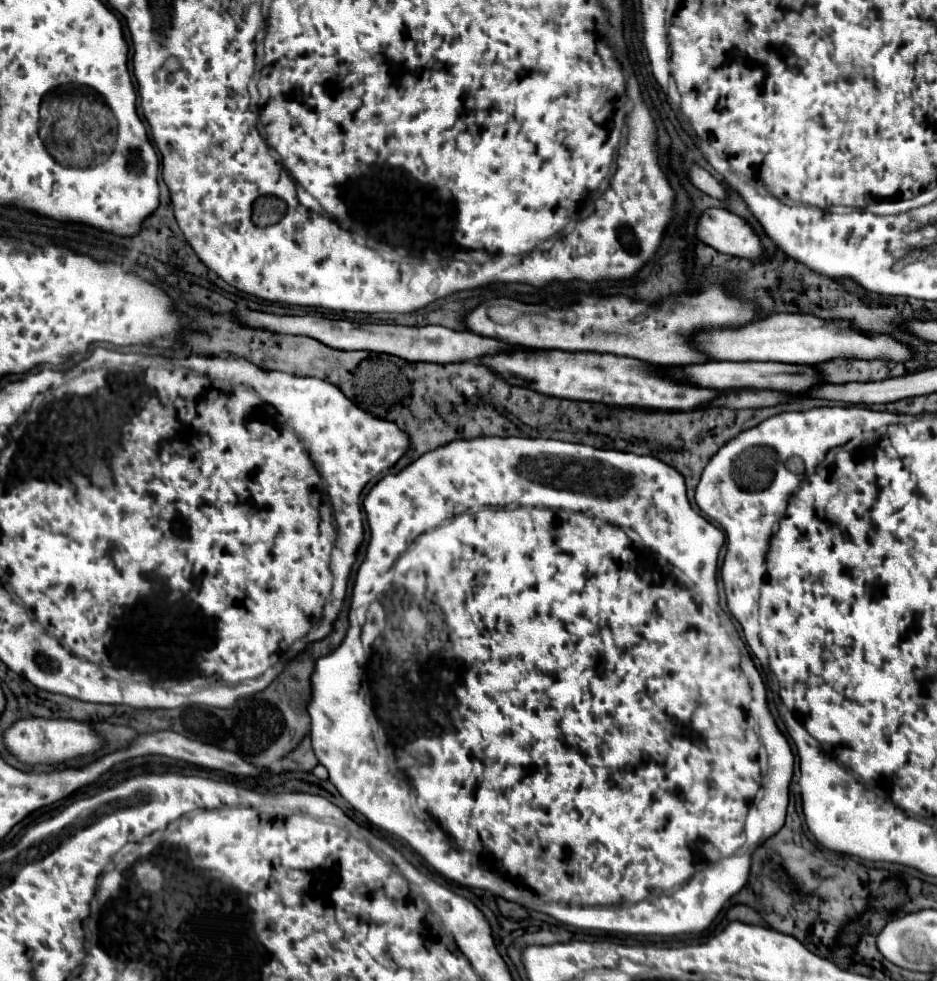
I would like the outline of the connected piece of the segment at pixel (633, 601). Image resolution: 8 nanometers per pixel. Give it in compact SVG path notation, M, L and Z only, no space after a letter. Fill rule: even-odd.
M480 437L480 439L470 439L470 441L462 441L462 439L458 439L458 441L452 441L452 443L448 443L448 445L446 445L446 447L440 447L440 449L436 449L436 451L430 451L430 453L426 453L426 455L422 455L422 457L420 457L420 459L416 459L416 461L414 461L414 463L412 463L412 465L408 465L408 467L404 467L404 469L402 469L402 471L400 471L400 473L398 473L398 475L386 475L386 477L384 477L384 479L380 479L380 481L378 481L378 483L376 483L376 485L374 485L374 487L372 487L372 489L370 489L370 493L368 493L368 495L366 495L366 499L364 499L364 509L366 509L366 515L367 515L367 520L368 520L368 523L370 523L370 529L372 529L372 537L370 537L370 543L368 543L368 549L366 549L366 557L364 557L364 563L362 563L362 565L360 565L360 569L358 569L358 573L356 573L356 583L354 583L354 593L352 593L352 607L350 607L350 617L348 617L348 619L350 619L350 629L348 629L348 633L346 633L346 639L344 639L344 643L342 643L342 645L340 645L340 647L338 647L338 649L336 649L336 651L332 651L332 655L326 655L326 657L324 657L324 659L318 659L318 661L316 661L316 671L314 671L314 675L312 675L312 699L310 699L310 703L308 703L308 713L310 713L310 719L312 719L312 731L310 731L310 739L312 739L312 747L314 747L314 753L316 753L316 757L318 757L318 761L320 761L320 763L322 763L322 765L324 765L324 767L326 767L326 769L328 769L328 775L330 775L330 781L332 781L332 783L334 783L334 785L336 785L336 789L338 789L338 791L340 791L340 795L342 795L342 797L344 797L344 799L346 799L346 801L348 801L348 803L350 803L350 805L352 805L352 807L354 807L354 809L356 809L356 811L358 811L358 813L362 813L362 815L364 815L364 817L366 817L366 819L368 819L368 821L370 821L370 823L374 823L374 825L375 825L375 826L376 826L376 827L377 827L377 828L379 828L379 829L381 829L381 830L382 830L382 831L385 831L385 832L387 832L387 833L392 833L392 835L394 835L394 836L396 836L396 837L397 837L397 838L398 838L398 839L402 839L402 844L404 844L404 845L406 845L406 846L407 846L407 845L409 845L409 847L410 847L410 849L411 849L411 850L412 850L412 851L413 851L413 852L416 852L416 853L418 853L418 855L420 855L420 857L422 857L422 859L424 859L424 861L426 861L426 863L428 863L428 865L430 865L430 867L432 867L432 869L434 869L434 871L438 871L438 873L440 873L440 875L442 875L442 877L444 877L444 878L445 878L445 879L450 879L450 881L456 881L456 883L458 883L458 885L460 885L460 886L464 886L464 887L467 887L467 888L478 888L478 889L481 889L481 890L483 890L483 891L486 891L486 892L490 892L490 893L494 893L494 896L495 896L495 897L497 897L497 898L504 898L504 899L505 899L505 900L508 900L508 901L511 901L511 902L515 902L515 903L518 903L518 904L520 904L520 905L522 905L522 906L524 906L524 907L526 907L526 908L528 908L528 909L532 909L532 910L535 910L535 911L540 911L540 912L542 912L542 913L545 913L545 914L546 914L546 915L549 915L549 916L552 916L552 917L553 917L553 918L554 918L554 919L556 919L556 920L558 920L558 921L562 921L562 923L566 923L566 925L572 925L572 927L573 927L573 928L576 928L576 929L580 929L580 930L592 930L592 931L593 931L593 930L594 930L594 931L601 931L601 932L605 932L605 933L611 933L611 934L618 934L618 935L622 935L622 937L618 937L618 938L620 938L620 939L628 939L628 940L630 940L630 937L631 937L631 938L632 938L632 939L635 939L635 940L636 940L636 939L637 939L637 941L642 941L642 940L643 940L643 939L645 939L645 935L680 935L680 933L694 933L694 934L698 934L698 935L700 935L700 934L701 934L701 933L702 933L702 932L703 932L703 931L705 931L705 930L706 930L706 929L708 929L708 927L710 927L710 923L712 923L712 921L714 921L714 917L716 917L716 915L718 915L718 913L720 913L720 909L722 909L722 905L724 905L724 903L726 903L726 901L728 901L728 899L732 899L732 897L734 897L734 895L736 895L736 893L740 893L740 889L742 889L742 887L744 887L744 885L746 885L746 883L748 883L748 875L750 875L750 865L752 865L752 857L751 857L751 855L752 855L752 853L753 853L753 852L754 852L754 849L756 849L756 847L759 847L759 846L760 846L760 845L762 845L762 843L764 843L764 841L766 841L766 839L769 839L769 838L770 838L770 837L771 837L771 836L773 836L773 835L774 835L774 833L776 833L776 831L780 831L780 827L782 827L782 825L784 825L784 819L786 819L786 807L788 807L788 785L790 785L790 779L792 779L792 767L794 767L794 755L792 755L792 751L790 751L790 745L788 745L788 741L786 741L786 737L784 737L784 735L782 735L782 733L780 733L780 729L778 729L778 727L776 727L776 723L774 723L774 719L772 719L772 715L770 715L770 711L768 711L768 705L766 705L766 687L765 687L765 684L764 684L764 682L763 682L763 680L762 680L762 678L761 678L761 677L760 677L760 672L759 672L759 670L758 670L758 669L757 669L757 667L756 667L756 666L755 666L755 664L754 664L754 662L753 662L753 660L752 660L752 658L750 658L750 657L749 657L749 656L751 656L751 654L750 654L750 652L749 652L749 650L748 650L748 648L747 648L747 647L746 647L746 645L745 645L745 644L744 644L744 642L743 642L743 641L742 641L742 640L741 640L741 639L740 639L740 638L738 638L738 637L739 637L739 636L738 636L738 634L737 634L737 632L736 632L736 630L735 630L735 627L734 627L734 625L733 625L733 623L732 623L732 621L731 621L731 620L732 620L732 619L731 619L731 617L730 617L730 616L729 616L729 615L728 615L728 624L727 624L727 623L724 623L724 622L723 622L723 617L724 617L724 615L726 615L726 614L725 614L725 613L724 613L724 612L723 612L723 610L722 610L722 609L721 609L721 608L720 608L720 606L716 606L716 605L719 605L719 598L718 598L718 585L716 585L716 569L718 569L718 553L720 553L720 549L722 549L722 545L724 545L724 533L722 533L722 529L718 529L718 527L716 527L716 525L712 525L712 523L708 523L708 521L706 521L706 519L704 519L704 517L702 517L702 515L699 515L699 514L698 514L698 513L696 513L696 511L694 511L694 509L692 509L692 507L690 507L690 503L688 503L688 499L686 499L686 485L684 485L684 477L682 477L682 475L680 475L680 473L678 473L678 471L676 471L676 469L674 469L674 467L670 467L670 465L666 465L666 463L664 463L664 461L660 461L660 459L656 459L656 457L648 457L648 455L636 455L636 453L624 453L624 451L614 451L614 449L596 449L596 447L590 447L590 445L582 445L582 443L564 443L564 441L554 441L554 439L522 439L522 437L508 437L508 439L496 439L496 437ZM385 597L386 597L386 605L384 605L384 606L383 606L383 604L382 604L382 603L381 603L381 601L380 601L380 600L382 600L382 599L383 599L383 598L385 598ZM376 636L377 636L377 637L379 637L379 636L382 636L382 637L380 637L380 641L378 641L378 645L374 645L374 649L372 649L372 653L370 653L370 652L371 652L371 646L372 646L372 644L373 644L373 642L374 642L374 641L375 641L375 638L377 638L377 637L376 637ZM367 659L368 659L368 663L366 663L366 675L368 675L368 685L370 685L370 691L372 691L372 695L374 695L374 699L376 699L376 709L374 709L374 710L371 710L371 709L372 709L372 707L371 707L371 706L370 706L370 705L369 705L369 704L367 704L367 703L366 703L366 702L365 702L365 701L364 701L364 699L365 699L365 695L364 695L364 694L366 694L366 693L362 693L362 692L361 692L361 691L360 691L360 689L361 689L361 684L360 684L360 679L362 679L362 667L360 667L360 663L365 663L365 662L366 662L366 661L367 661ZM696 711L698 711L698 719L702 719L702 727L704 727L704 723L706 723L706 731L704 731L704 729L702 729L702 735L700 735L700 733L698 733L698 731L696 731L696 729L692 729L692 727L690 727L690 725L692 725L692 717L694 717L694 713L696 713ZM380 719L382 719L382 723L390 723L390 725L388 725L388 727L390 727L390 731L392 731L392 737L404 737L404 743L403 743L403 741L402 741L402 742L401 742L401 743L400 743L400 744L399 744L399 746L398 746L398 745L397 745L397 746L396 746L396 745L395 745L395 744L393 744L393 742L391 742L391 739L390 739L390 737L389 737L389 734L388 734L388 731L383 731L383 730L386 730L386 728L384 728L384 727L382 727L382 723L381 723L381 721L380 721ZM701 856L713 856L713 861L709 861L709 860L707 860L707 859L705 859L705 858L704 858L704 857L701 857Z

